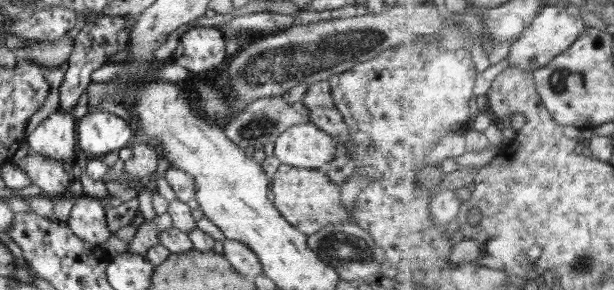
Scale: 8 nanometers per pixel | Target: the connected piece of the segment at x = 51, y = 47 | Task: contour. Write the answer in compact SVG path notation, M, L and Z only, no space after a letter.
M66 33L62 38L50 40L50 42L24 43L24 48L37 65L60 69L62 64L68 62L74 49L73 44L73 39Z

